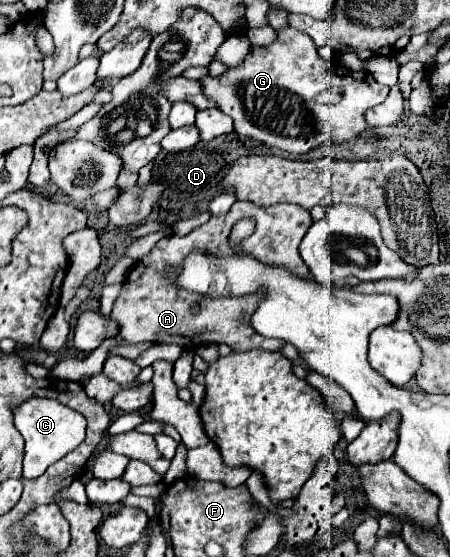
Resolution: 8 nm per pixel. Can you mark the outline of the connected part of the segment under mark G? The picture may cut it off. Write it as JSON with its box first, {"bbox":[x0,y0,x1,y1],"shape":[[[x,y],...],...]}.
{"bbox":[199,26,389,154],"shape":[[[285,26],[277,30],[277,40],[273,44],[251,46],[249,54],[237,68],[227,68],[217,78],[207,74],[199,82],[205,96],[211,98],[221,112],[233,118],[237,134],[293,154],[305,154],[327,140],[355,140],[369,128],[363,112],[381,104],[389,94],[389,88],[379,84],[371,74],[343,68],[341,102],[329,106],[313,102],[313,96],[333,86],[333,80],[335,70],[331,68],[331,62],[319,58],[313,40],[307,34]]]}

